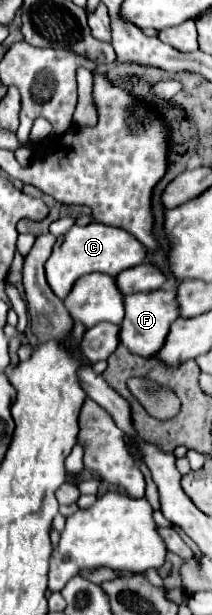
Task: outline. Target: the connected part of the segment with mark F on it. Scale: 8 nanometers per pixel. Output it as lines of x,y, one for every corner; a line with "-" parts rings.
153,290
153,292
141,292
141,294
127,294
123,296
123,306
125,306
125,318
119,330
121,344
127,350
135,352
137,356
153,356
163,346
169,326
179,316
175,290

